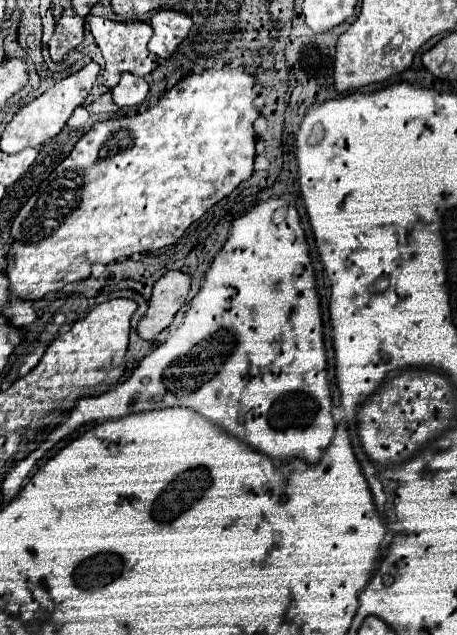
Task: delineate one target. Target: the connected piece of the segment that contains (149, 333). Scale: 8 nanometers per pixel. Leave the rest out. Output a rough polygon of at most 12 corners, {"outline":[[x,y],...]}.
{"outline":[[171,270],[155,282],[137,334],[153,340],[189,294],[189,274]]}

